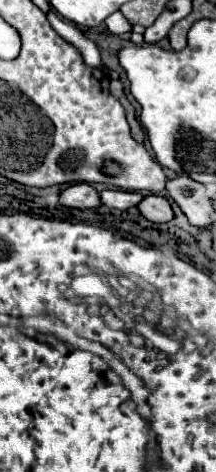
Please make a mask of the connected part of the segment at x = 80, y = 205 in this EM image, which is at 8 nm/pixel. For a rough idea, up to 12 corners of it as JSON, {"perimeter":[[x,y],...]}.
{"perimeter":[[89,183],[69,185],[59,203],[75,209],[101,205]]}

